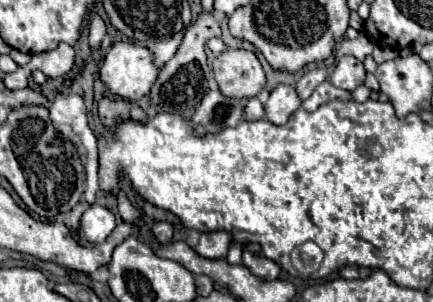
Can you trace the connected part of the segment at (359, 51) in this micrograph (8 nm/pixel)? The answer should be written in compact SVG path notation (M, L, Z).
M360 34L354 40L342 40L342 46L340 46L338 54L336 54L336 60L340 56L344 56L344 54L350 54L350 56L354 56L358 60L364 60L368 54L372 54L372 50L374 50L374 42L366 34Z

